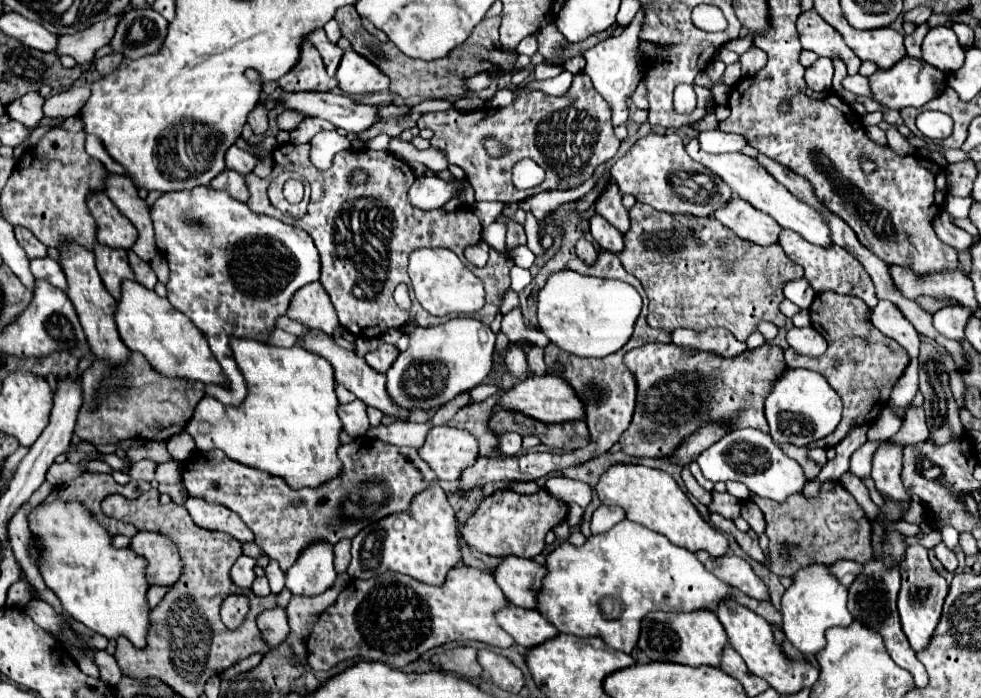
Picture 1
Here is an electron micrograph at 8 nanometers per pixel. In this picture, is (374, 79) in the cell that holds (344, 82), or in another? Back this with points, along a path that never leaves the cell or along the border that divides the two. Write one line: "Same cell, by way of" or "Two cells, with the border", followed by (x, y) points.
Same cell, by way of (347, 79)

